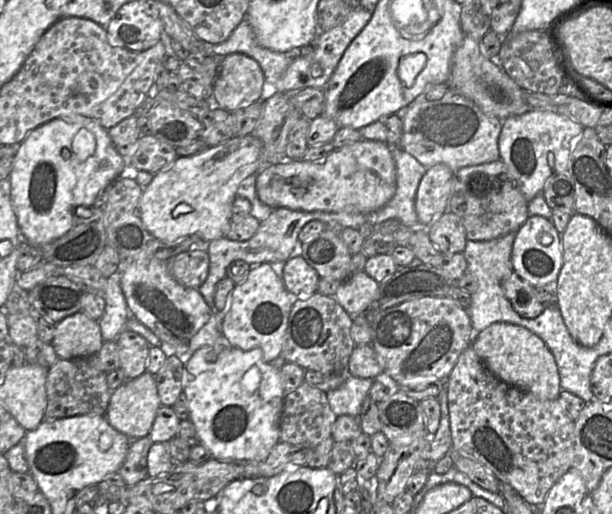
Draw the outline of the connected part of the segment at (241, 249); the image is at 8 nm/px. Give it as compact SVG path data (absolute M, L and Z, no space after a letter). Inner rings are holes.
M285 207L272 209L269 214L260 221L259 228L255 235L247 241L233 241L228 238L220 238L209 242L209 272L205 282L199 287L198 291L203 296L210 309L218 315L221 323L224 313L219 313L214 304L214 293L217 283L227 275L227 268L235 261L242 260L249 265L261 263L284 263L293 256L298 250L301 242L298 239L300 227L303 227L312 219L329 220L333 219L335 213L325 211L296 211ZM298 213L298 214L296 214Z

